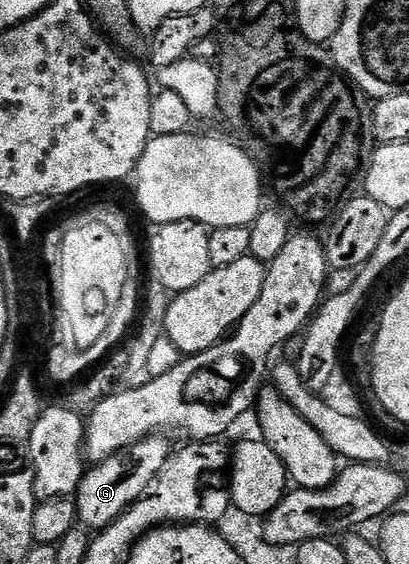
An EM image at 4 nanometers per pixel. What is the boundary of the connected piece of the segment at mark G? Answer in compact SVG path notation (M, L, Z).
M168 439L141 440L132 448L118 452L112 459L90 467L81 479L81 486L75 497L78 521L90 530L104 530L137 504L154 487L155 481L171 461L169 444L165 440Z

